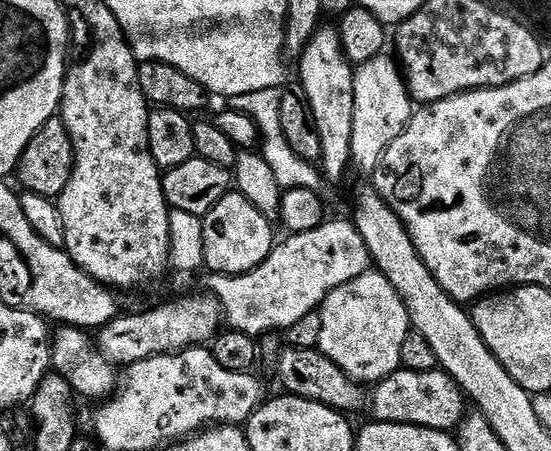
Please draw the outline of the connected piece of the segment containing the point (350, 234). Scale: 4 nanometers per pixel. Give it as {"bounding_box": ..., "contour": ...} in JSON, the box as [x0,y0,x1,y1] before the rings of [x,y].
{"bounding_box":[208,219,371,338],"contour":[[[326,219],[315,230],[295,232],[284,237],[286,240],[276,245],[269,256],[255,270],[243,273],[242,276],[210,275],[208,291],[216,296],[221,304],[223,320],[234,332],[242,332],[248,336],[258,338],[266,334],[277,334],[280,330],[288,330],[303,318],[303,314],[318,311],[321,305],[335,289],[359,278],[370,271],[371,261],[367,242],[363,242],[363,234],[353,224],[352,219],[333,220]]]}

